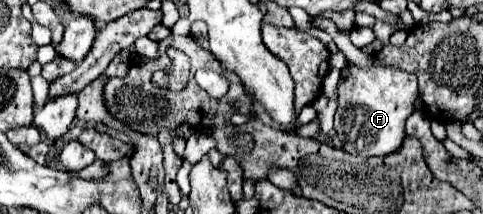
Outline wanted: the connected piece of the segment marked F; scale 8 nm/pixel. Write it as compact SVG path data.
M350 64L348 70L342 70L344 82L338 86L338 108L334 116L334 130L340 138L346 152L356 156L384 156L402 146L404 140L404 122L412 114L412 102L418 98L418 80L414 74L384 66L384 64L372 64L368 68L358 68L356 64Z

